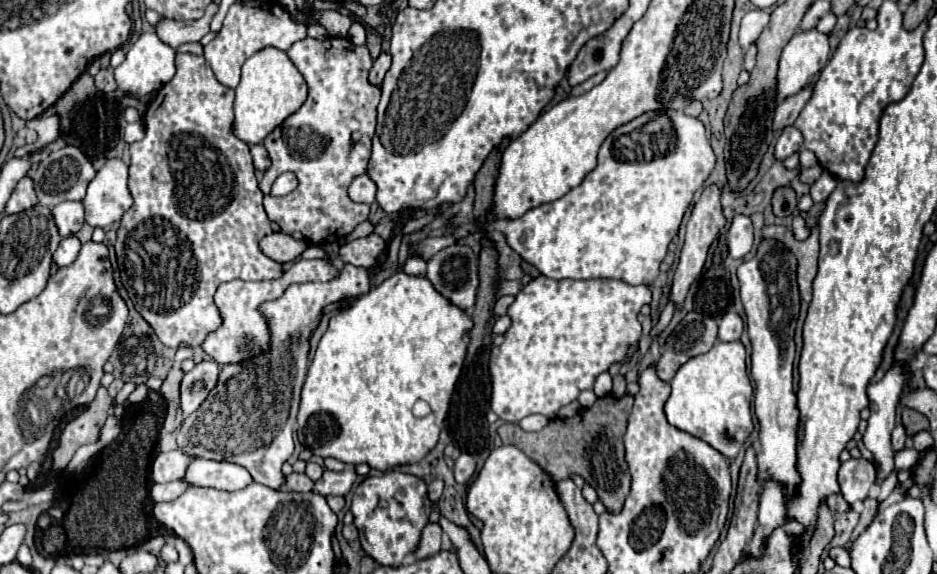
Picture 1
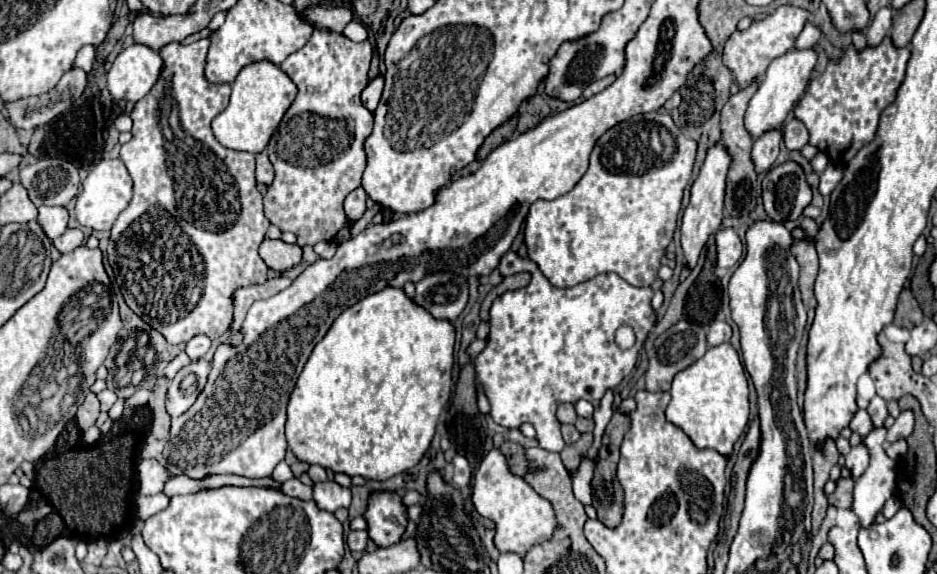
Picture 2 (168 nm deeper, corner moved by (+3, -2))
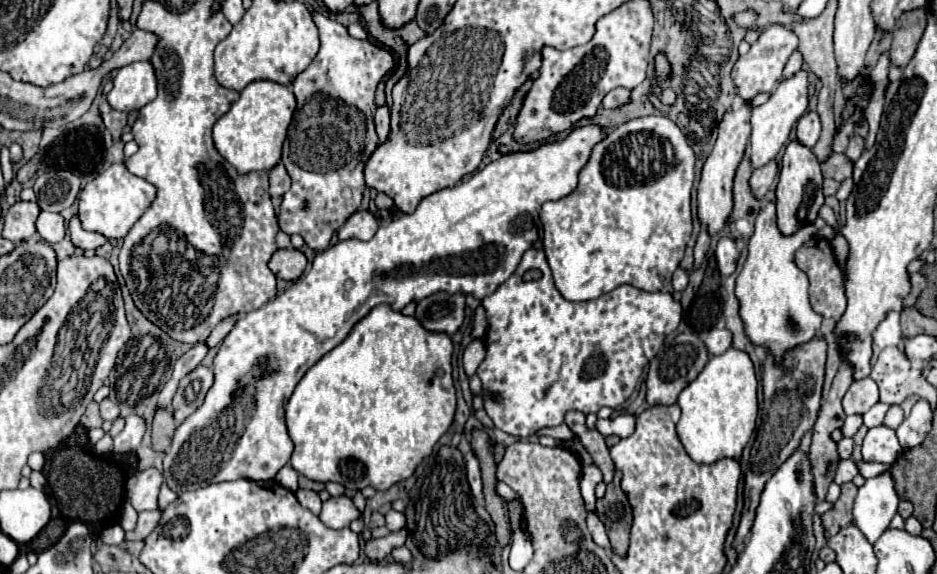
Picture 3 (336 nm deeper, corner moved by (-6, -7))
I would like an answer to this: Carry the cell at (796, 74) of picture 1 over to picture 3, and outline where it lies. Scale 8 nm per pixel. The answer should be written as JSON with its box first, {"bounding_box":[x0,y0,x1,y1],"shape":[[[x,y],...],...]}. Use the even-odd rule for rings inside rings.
{"bounding_box":[749,70,809,168],"shape":[[[799,70],[791,78],[781,80],[765,104],[753,108],[751,114],[753,130],[749,138],[749,160],[753,168],[765,166],[769,160],[773,160],[779,154],[779,150],[789,142],[791,128],[807,112],[807,104],[809,104],[809,80],[807,80],[807,72]]]}

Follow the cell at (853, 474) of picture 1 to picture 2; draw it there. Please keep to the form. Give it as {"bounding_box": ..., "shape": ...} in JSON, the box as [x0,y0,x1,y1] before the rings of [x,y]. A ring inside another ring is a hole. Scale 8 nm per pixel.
{"bounding_box":[846,443,870,479],"shape":[[[864,443],[850,449],[850,453],[846,455],[846,467],[852,471],[852,479],[860,477],[866,471],[868,461],[870,461],[870,453],[868,453]]]}

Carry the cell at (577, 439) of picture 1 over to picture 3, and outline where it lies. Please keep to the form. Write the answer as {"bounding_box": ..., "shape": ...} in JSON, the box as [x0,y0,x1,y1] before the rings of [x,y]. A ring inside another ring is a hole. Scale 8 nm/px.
{"bounding_box":[595,472,633,556],"shape":[[[615,472],[613,482],[607,484],[605,496],[601,500],[597,500],[595,512],[607,528],[613,550],[619,556],[625,556],[627,546],[629,546],[629,530],[631,530],[633,516],[631,516],[629,500],[619,486],[619,480],[621,480],[621,472]]]}

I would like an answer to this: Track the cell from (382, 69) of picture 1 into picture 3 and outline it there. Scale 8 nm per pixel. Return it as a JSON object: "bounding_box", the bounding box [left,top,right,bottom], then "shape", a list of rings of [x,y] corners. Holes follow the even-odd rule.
{"bounding_box":[375,106,389,142],"shape":[[[379,106],[375,112],[375,124],[377,124],[377,134],[379,140],[385,142],[385,138],[389,136],[389,108],[387,106]]]}

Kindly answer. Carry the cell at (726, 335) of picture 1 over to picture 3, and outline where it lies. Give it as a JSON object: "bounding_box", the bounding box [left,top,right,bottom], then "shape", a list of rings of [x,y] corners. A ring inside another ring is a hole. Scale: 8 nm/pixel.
{"bounding_box":[705,328,733,356],"shape":[[[713,328],[707,338],[705,338],[705,346],[709,350],[711,356],[723,354],[725,350],[729,350],[733,346],[733,334],[727,328]]]}

